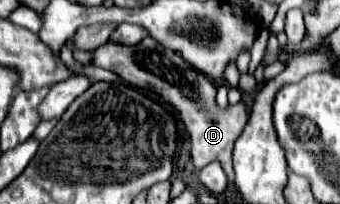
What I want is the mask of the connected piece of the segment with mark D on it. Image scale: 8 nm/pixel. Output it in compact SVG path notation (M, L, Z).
M152 37L142 39L138 45L120 45L120 43L108 41L92 51L78 49L74 41L70 39L68 49L72 51L74 59L82 65L96 65L96 67L108 69L134 87L156 91L168 105L172 105L172 109L184 121L188 135L190 135L190 155L192 155L192 163L196 165L196 169L202 169L212 161L220 161L228 179L232 181L234 141L240 137L248 121L248 111L244 103L236 103L236 105L230 105L228 109L220 109L216 105L216 87L212 85L212 81L196 73L192 67L188 67L188 63L182 57L164 49Z

